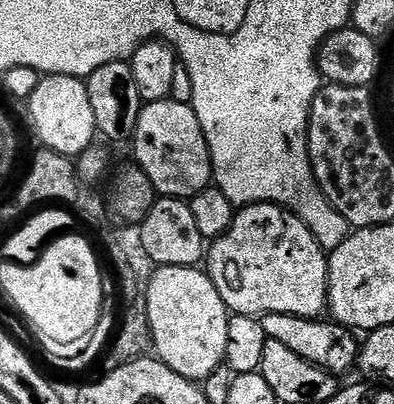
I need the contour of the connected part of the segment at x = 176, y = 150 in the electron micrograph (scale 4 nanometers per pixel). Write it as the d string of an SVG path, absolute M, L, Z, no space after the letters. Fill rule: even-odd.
M170 98L144 104L131 146L136 166L149 177L156 194L164 198L188 200L212 184L213 162L192 104L181 104Z

